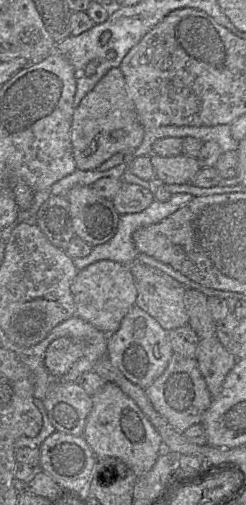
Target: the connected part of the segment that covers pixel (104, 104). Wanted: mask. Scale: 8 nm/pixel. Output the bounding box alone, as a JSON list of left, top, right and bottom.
[70,66,144,171]

